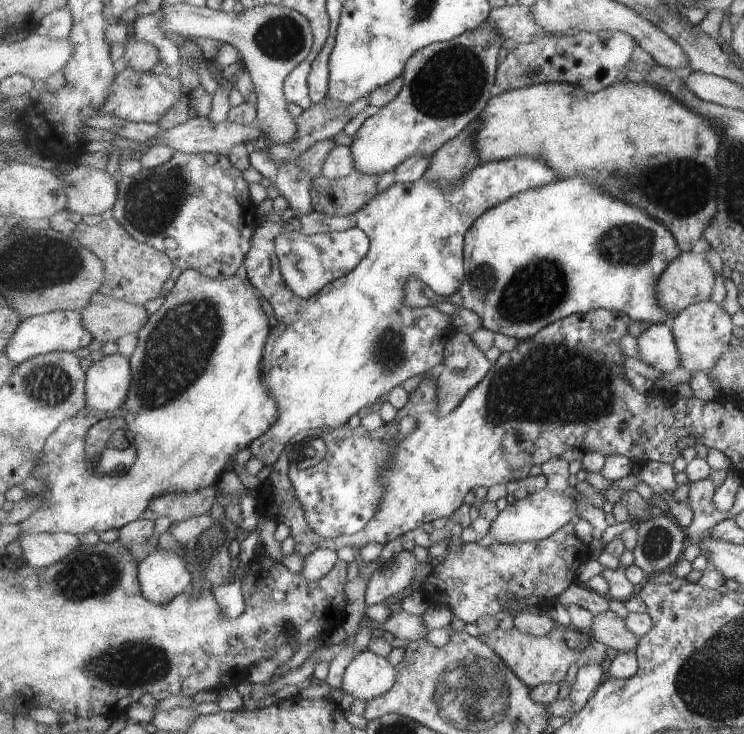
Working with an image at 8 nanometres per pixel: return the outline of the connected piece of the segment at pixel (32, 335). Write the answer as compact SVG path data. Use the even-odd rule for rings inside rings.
M66 310L35 315L27 317L19 324L15 336L11 338L11 342L7 346L7 356L13 358L12 361L16 364L21 364L29 358L55 351L75 352L75 350L87 348L87 346L91 346L93 338L93 334L83 326L83 316L80 311Z

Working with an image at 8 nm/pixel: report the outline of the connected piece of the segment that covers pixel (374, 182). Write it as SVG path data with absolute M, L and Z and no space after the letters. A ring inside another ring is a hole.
M359 170L340 179L317 177L311 184L313 184L311 196L314 210L330 217L346 217L357 214L379 194L379 176L369 176L369 174L363 174Z

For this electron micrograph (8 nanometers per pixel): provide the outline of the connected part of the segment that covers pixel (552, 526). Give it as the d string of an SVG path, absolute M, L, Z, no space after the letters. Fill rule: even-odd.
M541 489L507 506L491 523L488 533L495 542L501 542L501 544L543 541L553 536L553 533L562 526L578 519L577 504L579 500L569 492Z

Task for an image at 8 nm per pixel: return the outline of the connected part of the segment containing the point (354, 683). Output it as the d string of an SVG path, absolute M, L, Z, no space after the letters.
M367 650L349 664L341 686L346 694L368 703L385 696L393 688L395 676L397 670L387 658Z

